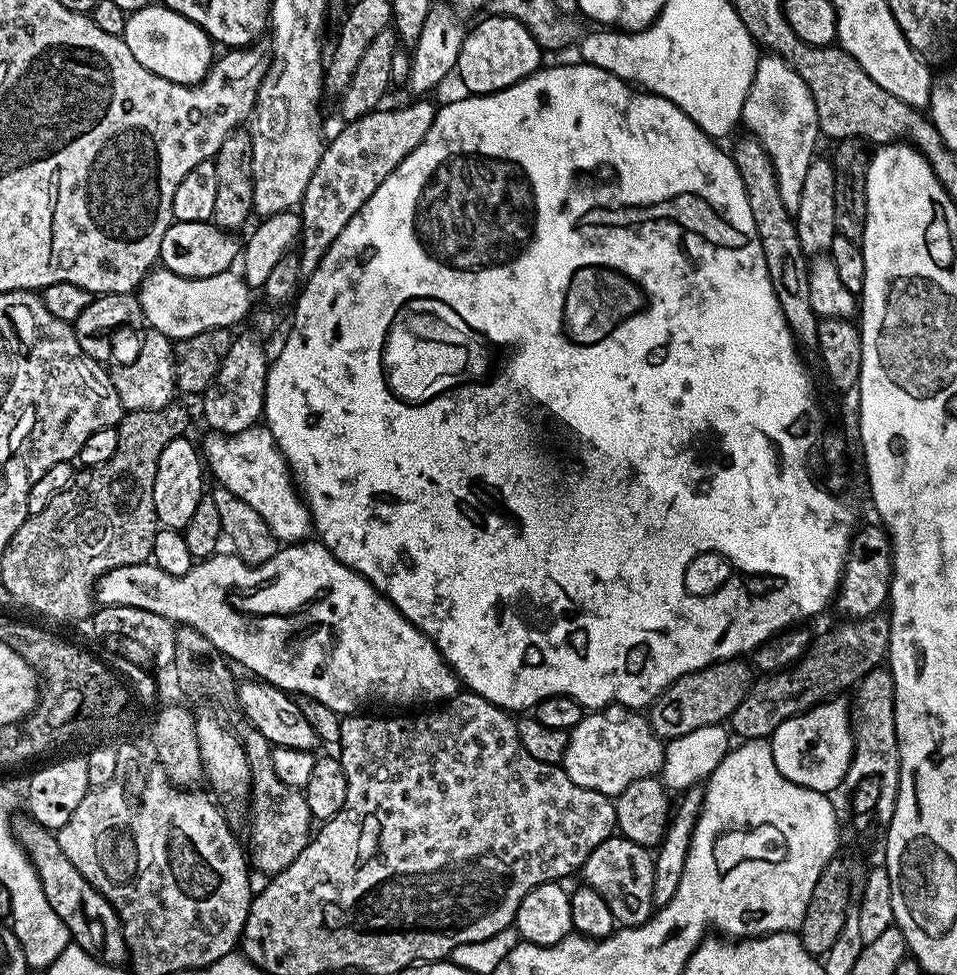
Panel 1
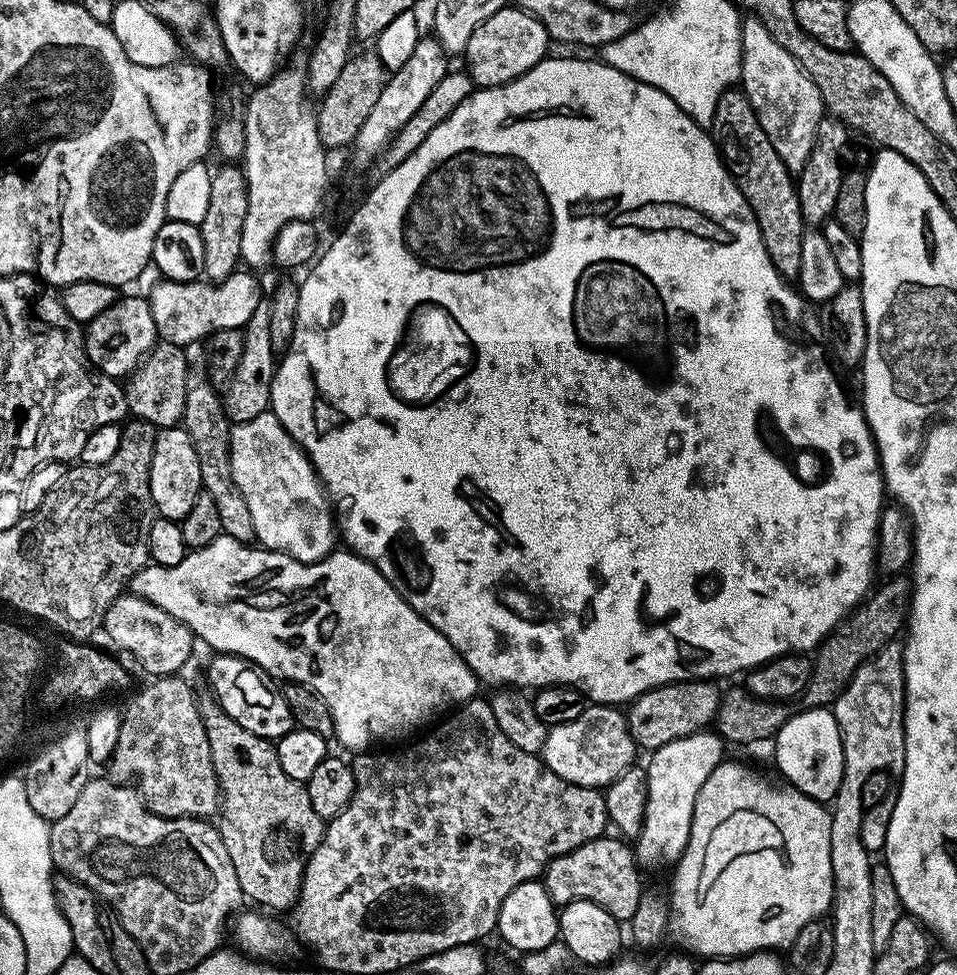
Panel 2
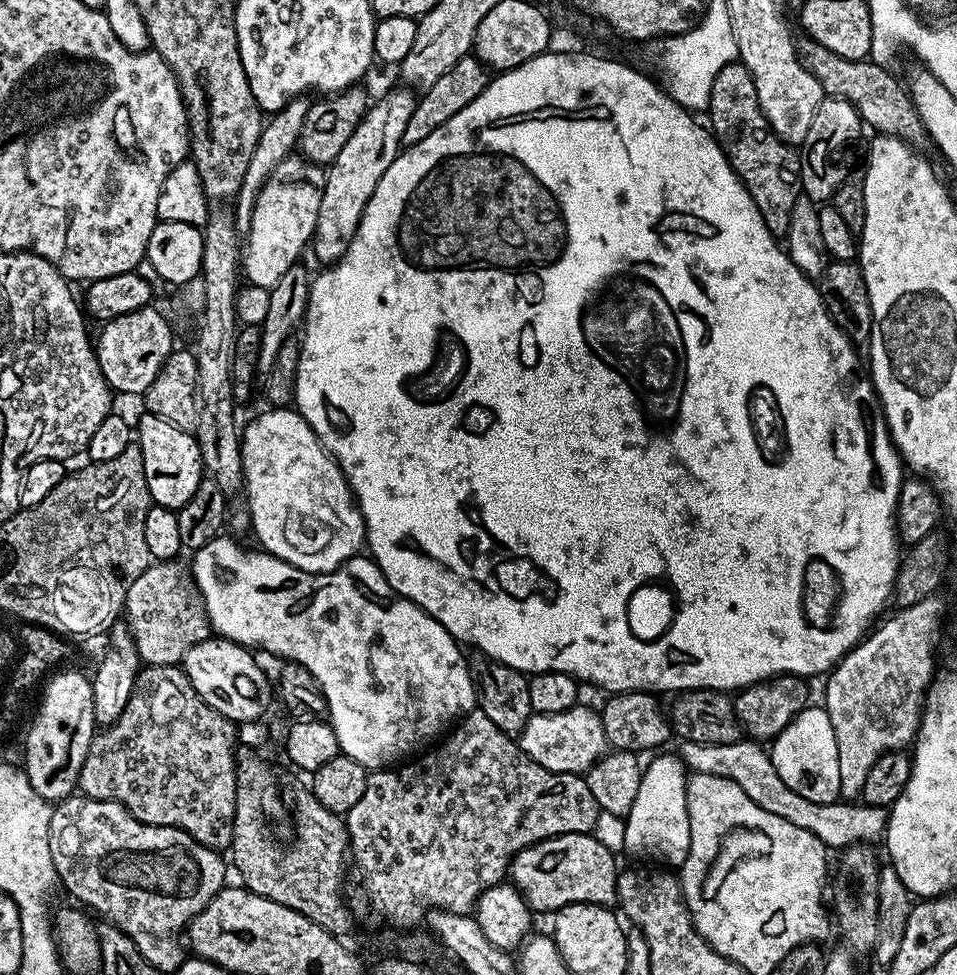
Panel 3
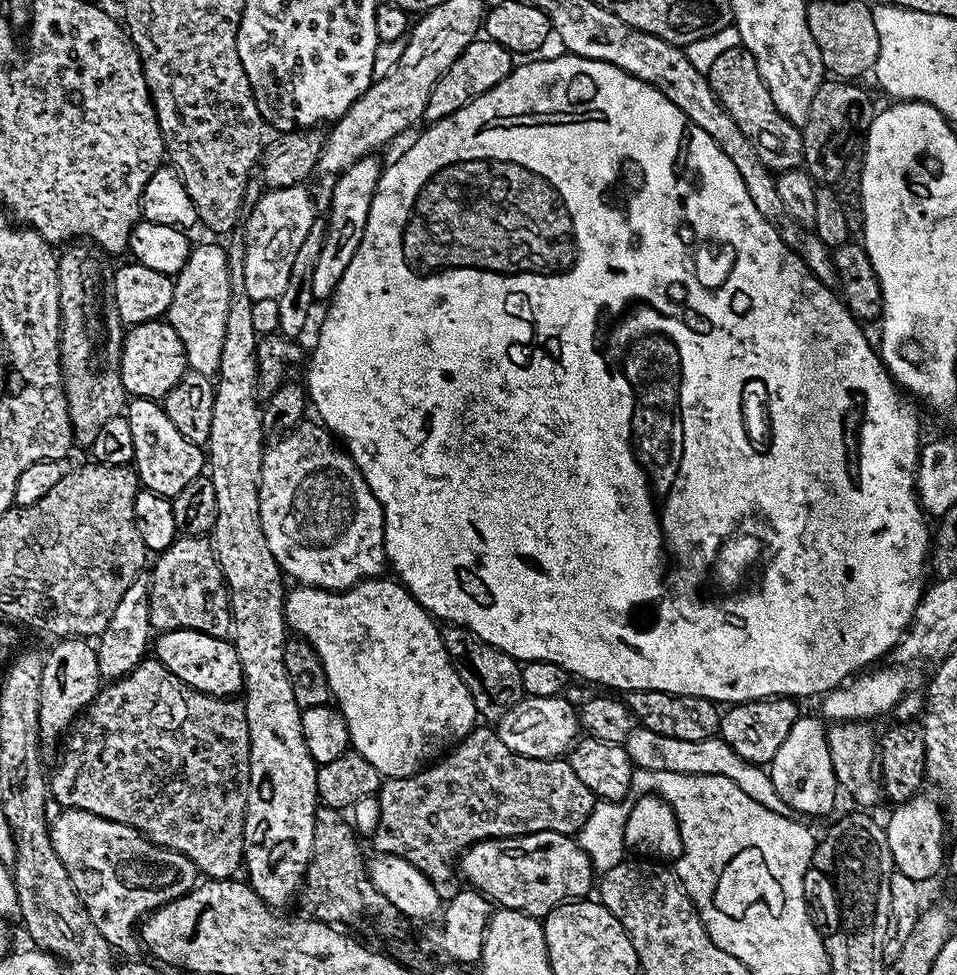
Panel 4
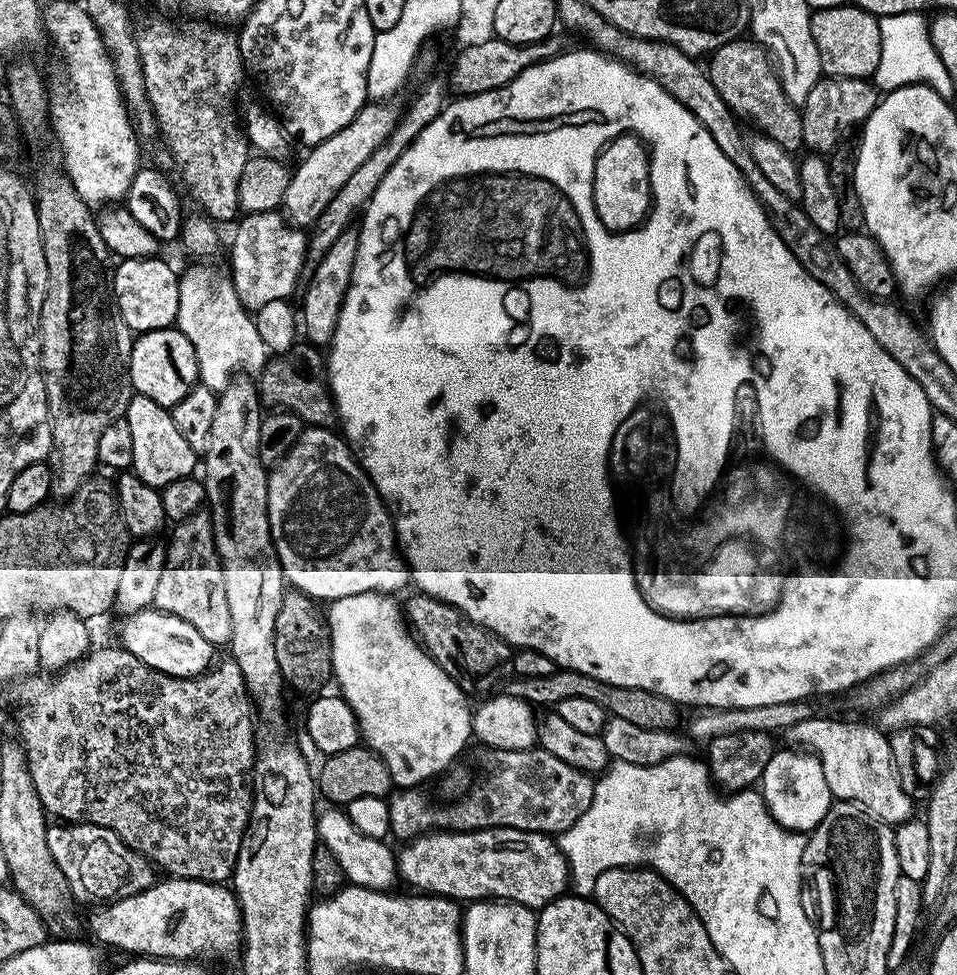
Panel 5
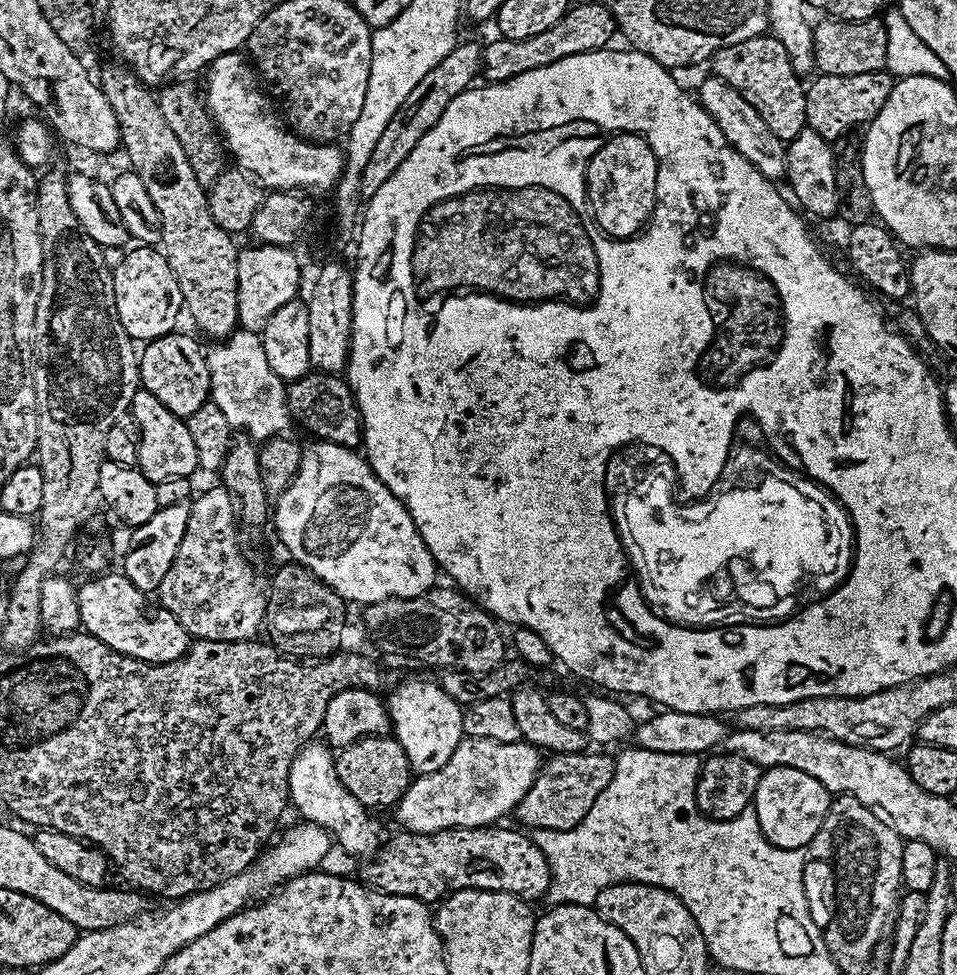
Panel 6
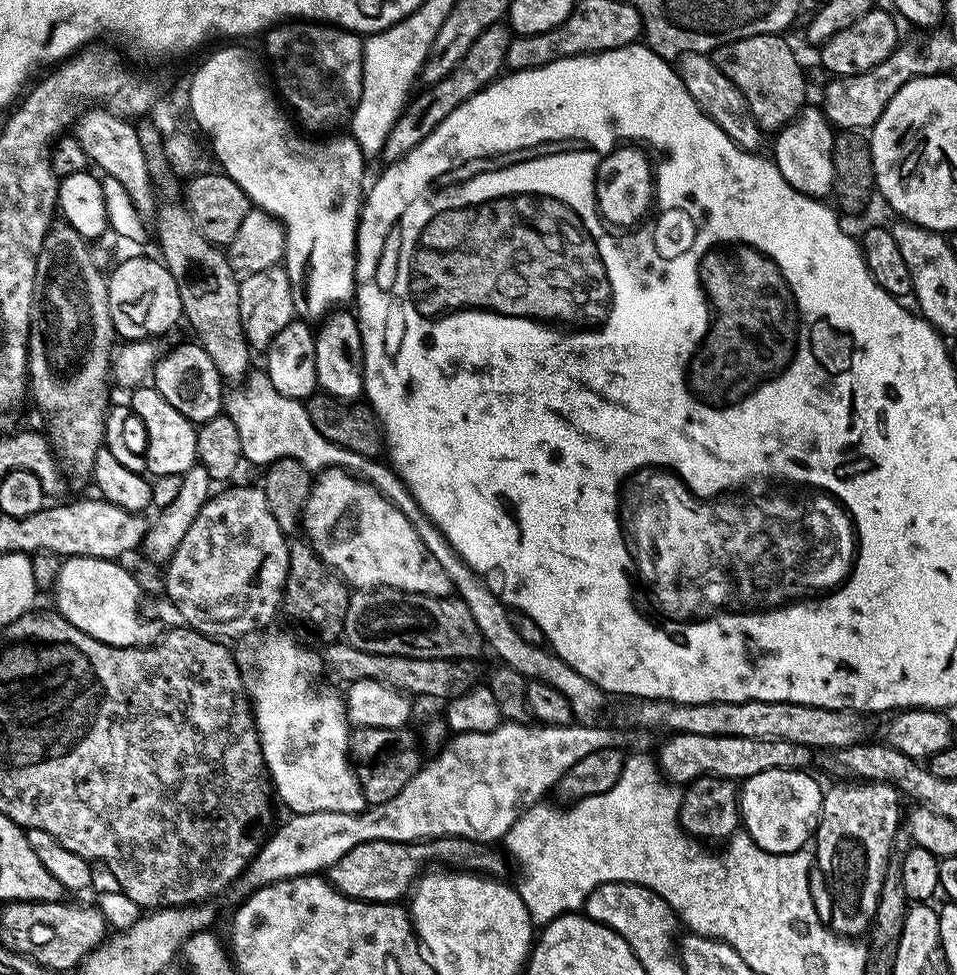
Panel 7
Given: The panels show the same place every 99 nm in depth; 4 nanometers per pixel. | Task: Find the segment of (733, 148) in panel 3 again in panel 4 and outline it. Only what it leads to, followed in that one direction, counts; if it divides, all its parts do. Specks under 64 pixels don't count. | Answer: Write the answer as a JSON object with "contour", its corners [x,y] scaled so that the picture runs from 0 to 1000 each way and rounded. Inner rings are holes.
{"contour":[[[775,47],[758,51],[750,55],[750,59],[746,59],[738,77],[741,88],[752,102],[759,117],[763,117],[767,125],[771,125],[771,133],[780,137],[799,171],[814,178],[821,172],[839,169],[839,134],[825,126],[820,119],[813,117],[809,101],[805,101],[805,92],[800,92],[800,84],[796,84],[796,76],[792,76],[792,64],[788,64],[788,55],[784,55]]]}

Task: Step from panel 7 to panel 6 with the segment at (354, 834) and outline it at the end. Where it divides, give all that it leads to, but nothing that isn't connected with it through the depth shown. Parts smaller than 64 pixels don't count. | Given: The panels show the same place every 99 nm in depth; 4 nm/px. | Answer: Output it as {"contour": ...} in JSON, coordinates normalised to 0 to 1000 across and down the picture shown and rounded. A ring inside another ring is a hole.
{"contour":[[[311,843],[310,846],[298,855],[297,862],[293,862],[284,871],[277,873],[269,881],[268,885],[253,896],[242,901],[242,907],[238,907],[238,927],[247,927],[250,935],[260,930],[262,921],[266,915],[280,911],[283,907],[294,908],[306,898],[315,898],[318,894],[324,894],[335,889],[334,886],[343,878],[343,869],[348,869],[349,863],[343,856],[343,852],[333,849],[331,845]]]}

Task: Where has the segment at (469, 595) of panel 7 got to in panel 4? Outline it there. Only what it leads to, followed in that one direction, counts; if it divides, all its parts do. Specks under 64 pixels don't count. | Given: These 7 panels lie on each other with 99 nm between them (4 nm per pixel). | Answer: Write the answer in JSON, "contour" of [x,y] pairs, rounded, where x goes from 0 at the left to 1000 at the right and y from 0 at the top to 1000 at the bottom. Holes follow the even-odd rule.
{"contour":[[[209,250],[206,254],[204,251],[194,265],[194,273],[190,273],[180,288],[180,305],[173,321],[173,330],[182,343],[186,343],[200,381],[218,388],[227,385],[240,308],[240,277],[235,251]]]}

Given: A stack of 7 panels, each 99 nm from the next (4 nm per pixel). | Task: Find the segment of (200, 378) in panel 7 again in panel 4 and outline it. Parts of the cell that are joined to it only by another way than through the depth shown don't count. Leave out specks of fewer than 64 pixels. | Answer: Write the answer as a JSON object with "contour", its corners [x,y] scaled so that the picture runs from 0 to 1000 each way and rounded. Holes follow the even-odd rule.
{"contour":[[[170,327],[139,332],[130,342],[125,364],[125,388],[131,403],[138,408],[166,411],[192,386],[196,368],[182,338]]]}

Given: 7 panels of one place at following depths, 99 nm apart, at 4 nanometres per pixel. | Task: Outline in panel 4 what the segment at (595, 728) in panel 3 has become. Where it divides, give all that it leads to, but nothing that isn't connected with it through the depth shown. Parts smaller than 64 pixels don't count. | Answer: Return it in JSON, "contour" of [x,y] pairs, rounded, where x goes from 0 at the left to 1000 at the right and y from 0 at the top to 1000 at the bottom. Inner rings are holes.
{"contour":[[[588,713],[575,716],[549,714],[542,718],[531,733],[520,739],[520,750],[525,761],[542,775],[553,775],[563,779],[579,779],[588,776],[604,758],[607,750],[606,735],[603,727],[598,726]]]}

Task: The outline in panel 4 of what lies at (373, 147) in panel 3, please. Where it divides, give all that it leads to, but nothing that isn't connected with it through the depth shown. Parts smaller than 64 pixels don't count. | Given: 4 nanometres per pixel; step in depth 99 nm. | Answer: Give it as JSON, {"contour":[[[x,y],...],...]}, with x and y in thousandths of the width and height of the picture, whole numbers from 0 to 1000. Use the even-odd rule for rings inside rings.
{"contour":[[[393,158],[379,160],[370,166],[370,170],[366,170],[350,182],[348,189],[351,190],[348,191],[347,202],[343,205],[336,261],[332,261],[332,269],[328,269],[326,296],[331,309],[342,309],[351,298],[353,289],[357,289],[357,281],[362,281],[362,273],[366,273],[366,265],[370,265],[378,248],[378,240],[382,240],[382,224],[387,224],[387,207],[393,198],[399,175],[399,167],[397,168],[395,161]]]}

